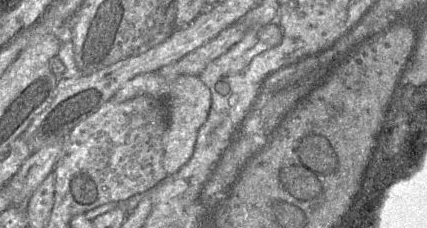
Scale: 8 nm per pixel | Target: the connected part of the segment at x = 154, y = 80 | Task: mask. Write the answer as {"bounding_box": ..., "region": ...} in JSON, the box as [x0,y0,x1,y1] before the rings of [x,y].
{"bounding_box":[112,72,211,175],"region":[[[158,72],[140,74],[126,82],[112,97],[116,102],[124,102],[141,95],[148,95],[165,102],[168,122],[162,137],[163,167],[168,175],[185,165],[194,152],[198,131],[207,120],[211,107],[210,89],[198,76],[182,75],[168,80]]]}

